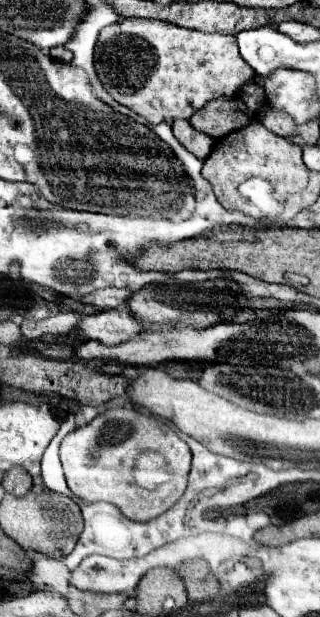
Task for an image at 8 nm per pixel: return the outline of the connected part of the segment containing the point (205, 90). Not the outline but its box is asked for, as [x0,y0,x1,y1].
[95,18,255,124]

